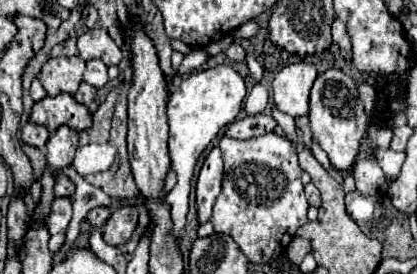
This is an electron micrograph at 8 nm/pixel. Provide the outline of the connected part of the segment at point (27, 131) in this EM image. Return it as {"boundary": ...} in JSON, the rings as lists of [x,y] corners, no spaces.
{"boundary":[[[25,123],[23,129],[21,129],[21,139],[27,143],[27,145],[33,145],[33,147],[45,147],[47,139],[49,139],[49,131],[43,127],[43,125],[35,125],[35,123]]]}

